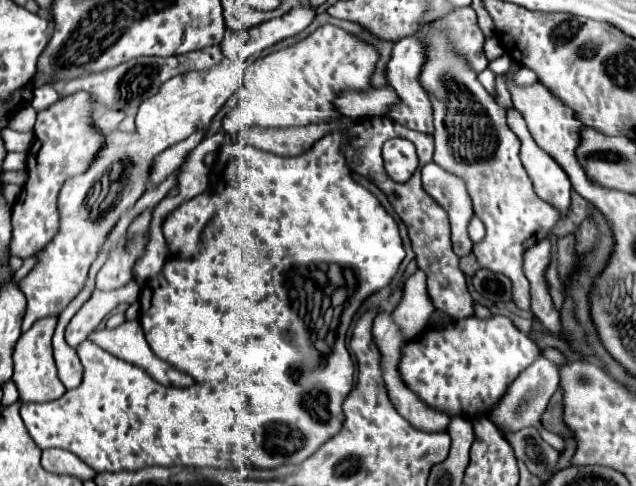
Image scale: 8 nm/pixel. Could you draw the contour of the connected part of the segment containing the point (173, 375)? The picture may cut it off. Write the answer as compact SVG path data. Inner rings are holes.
M124 321L116 329L98 329L90 335L90 339L102 349L108 349L112 355L142 367L150 375L162 375L162 381L170 381L174 387L190 387L196 383L190 375L176 371L152 353L138 321Z

